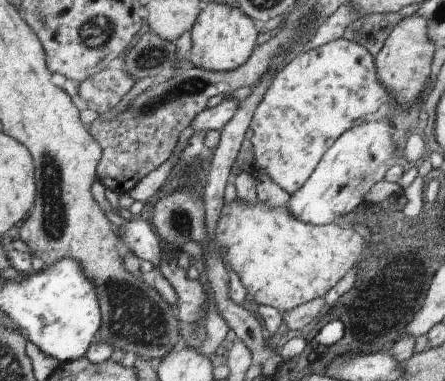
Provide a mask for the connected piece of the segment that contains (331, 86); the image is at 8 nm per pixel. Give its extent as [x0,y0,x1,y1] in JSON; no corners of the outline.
[250,37,392,194]

